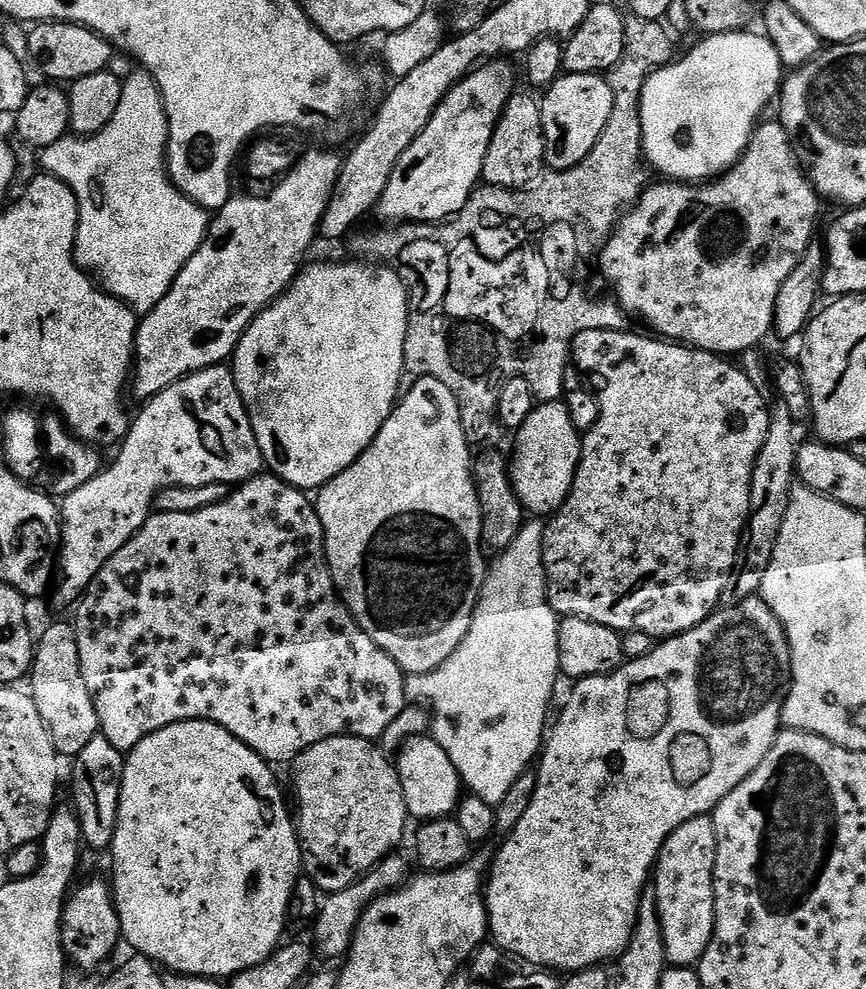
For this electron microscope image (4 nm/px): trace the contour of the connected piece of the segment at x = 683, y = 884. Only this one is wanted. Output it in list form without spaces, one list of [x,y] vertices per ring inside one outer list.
[[[711,815],[690,818],[690,822],[682,822],[670,838],[662,846],[660,856],[656,859],[654,869],[654,891],[658,918],[662,924],[662,942],[664,943],[664,959],[669,965],[678,968],[690,968],[699,965],[702,954],[712,941],[712,931],[716,925],[716,899],[714,898],[714,866],[716,865],[716,851],[718,838],[714,830]]]

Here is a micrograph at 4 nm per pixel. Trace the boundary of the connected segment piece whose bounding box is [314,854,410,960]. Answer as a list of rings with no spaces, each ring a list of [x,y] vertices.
[[[400,854],[387,856],[376,865],[375,869],[366,876],[361,876],[356,883],[346,886],[346,890],[338,890],[327,897],[328,900],[320,908],[316,916],[316,940],[314,939],[314,952],[317,957],[324,960],[336,960],[347,957],[348,949],[352,946],[352,939],[356,937],[356,927],[362,914],[379,896],[399,888],[409,879],[408,864]]]

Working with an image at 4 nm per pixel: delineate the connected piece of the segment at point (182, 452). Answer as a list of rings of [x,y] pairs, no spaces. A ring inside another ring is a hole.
[[[216,364],[183,376],[166,390],[143,405],[119,445],[120,453],[112,465],[105,467],[88,486],[78,486],[78,490],[68,492],[60,508],[60,547],[58,549],[58,583],[56,600],[60,604],[75,605],[94,582],[98,570],[148,520],[156,503],[156,496],[162,490],[174,486],[206,486],[207,484],[227,484],[239,486],[245,480],[253,480],[265,471],[264,456],[254,434],[254,426],[248,417],[242,394],[234,382],[231,367]]]

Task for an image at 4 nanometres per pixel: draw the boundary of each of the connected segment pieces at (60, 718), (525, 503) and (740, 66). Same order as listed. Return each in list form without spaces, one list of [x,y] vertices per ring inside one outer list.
[[[52,624],[44,633],[39,633],[34,644],[32,670],[30,673],[30,695],[42,722],[50,734],[57,753],[64,758],[75,758],[83,750],[90,738],[100,731],[98,714],[86,682],[82,682],[82,666],[78,662],[78,638],[75,627],[68,624]]]
[[[540,402],[530,414],[530,418],[526,418],[526,422],[522,422],[522,426],[515,429],[514,436],[516,436],[516,449],[513,450],[512,456],[510,452],[512,489],[518,494],[525,513],[536,518],[551,517],[552,513],[563,506],[572,489],[576,467],[580,461],[581,433],[576,431],[565,403]]]
[[[741,30],[739,32],[717,32],[708,34],[703,37],[704,40],[697,48],[692,48],[684,57],[673,59],[671,62],[664,65],[663,68],[656,69],[649,76],[648,81],[644,83],[642,90],[642,102],[640,103],[640,117],[642,118],[642,142],[644,150],[642,153],[643,159],[648,160],[661,172],[661,177],[667,178],[672,182],[707,182],[715,180],[724,175],[728,169],[732,168],[738,161],[740,155],[746,150],[746,146],[750,142],[752,133],[756,131],[756,125],[761,119],[760,116],[764,112],[764,107],[768,103],[777,99],[782,83],[782,77],[785,75],[786,69],[781,64],[778,58],[778,50],[774,50],[774,46],[768,40],[768,37],[761,34],[759,31]]]

